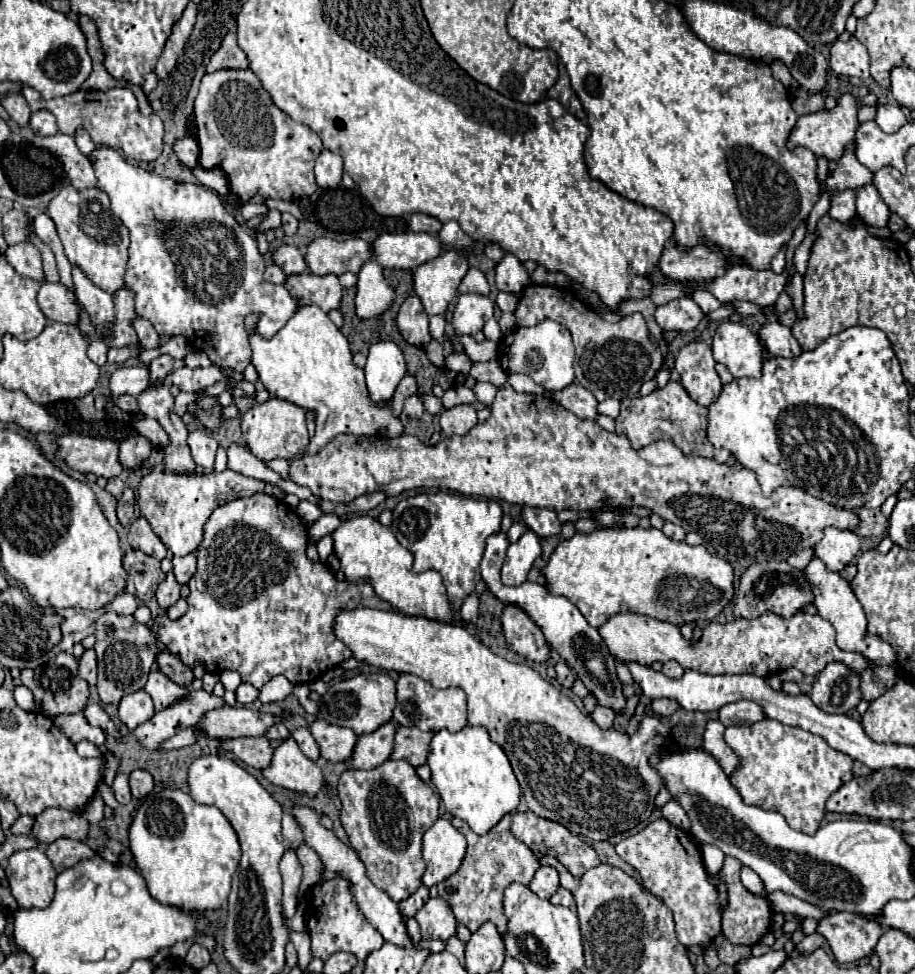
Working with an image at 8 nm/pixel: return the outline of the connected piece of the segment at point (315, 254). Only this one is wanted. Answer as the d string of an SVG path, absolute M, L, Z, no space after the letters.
M316 238L306 246L304 254L306 266L316 276L326 274L358 274L360 266L368 260L368 242L360 238L352 240L334 240L334 238Z

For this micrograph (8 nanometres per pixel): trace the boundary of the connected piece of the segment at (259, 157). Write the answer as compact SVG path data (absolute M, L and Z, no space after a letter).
M218 70L206 74L200 84L200 92L194 102L194 120L196 120L196 138L200 146L198 164L206 170L220 168L226 172L230 190L242 200L248 202L256 192L264 198L276 200L294 200L300 196L310 196L318 184L314 178L314 162L322 152L322 140L308 126L294 122L288 114L284 114L262 88L258 76L244 70Z

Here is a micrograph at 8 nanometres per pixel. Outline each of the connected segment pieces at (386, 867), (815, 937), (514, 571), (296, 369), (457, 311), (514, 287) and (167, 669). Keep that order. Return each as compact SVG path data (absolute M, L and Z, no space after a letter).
M386 760L374 770L346 770L338 780L338 796L342 800L342 826L348 834L350 846L358 852L360 860L364 862L368 878L392 900L406 900L422 884L422 836L438 820L436 792L416 776L416 770L406 760Z
M808 934L800 944L796 944L796 950L800 954L812 954L816 948L822 948L822 936L820 934Z
M526 530L526 534L510 544L510 550L506 552L506 560L502 566L502 584L504 586L520 586L526 582L526 576L534 564L534 560L542 554L540 540L532 530Z
M298 306L292 318L272 338L262 338L258 334L258 320L260 314L248 314L244 326L250 338L252 364L262 384L270 394L316 412L316 434L310 438L304 454L318 454L338 434L390 438L402 434L402 422L392 416L390 404L388 408L372 408L364 372L352 364L348 340L318 306Z
M460 294L452 310L452 328L456 334L472 336L480 332L492 316L494 316L494 304L488 296Z
M510 252L496 264L496 286L504 292L522 292L530 282L530 274L526 272L524 264Z
M160 652L158 658L156 658L160 670L176 684L180 686L190 686L192 680L194 680L194 674L192 674L192 668L186 666L178 656L170 654L170 652Z

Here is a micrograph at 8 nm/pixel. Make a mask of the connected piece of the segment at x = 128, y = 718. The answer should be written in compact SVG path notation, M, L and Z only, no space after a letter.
M138 690L138 692L124 696L120 700L118 716L128 728L136 728L138 724L142 724L154 716L152 698L144 690Z

